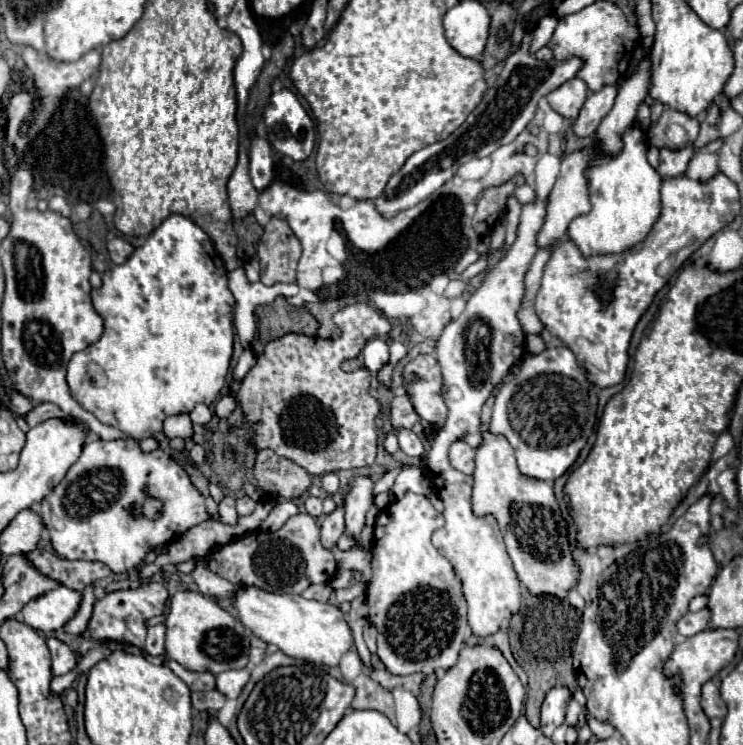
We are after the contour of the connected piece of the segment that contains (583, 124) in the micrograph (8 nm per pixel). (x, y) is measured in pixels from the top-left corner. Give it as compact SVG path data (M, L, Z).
M605 85L601 91L589 93L579 117L573 123L573 131L579 137L587 137L587 135L595 133L595 129L599 127L603 117L611 111L613 101L617 97L617 91L619 91L617 85Z

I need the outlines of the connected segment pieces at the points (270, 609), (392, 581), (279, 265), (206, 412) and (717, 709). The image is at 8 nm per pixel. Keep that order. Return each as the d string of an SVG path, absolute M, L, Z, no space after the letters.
M257 587L243 589L233 599L239 621L249 627L261 641L277 645L285 655L315 665L337 667L339 659L353 647L353 635L339 607L303 599L301 595L275 595Z
M405 493L403 499L399 501L391 501L377 517L375 523L375 539L373 539L373 575L367 587L367 607L369 607L369 623L377 627L377 655L383 661L383 665L387 667L387 671L391 671L393 675L413 675L413 673L433 673L435 669L449 669L453 667L453 663L457 663L457 655L461 651L461 647L465 647L465 631L467 631L467 603L461 591L461 579L455 575L451 563L431 545L431 535L435 529L439 529L443 525L443 513L435 511L435 507L429 503L429 499L425 495L417 495L417 493Z
M269 219L259 241L257 255L261 263L261 283L295 283L297 263L301 259L301 243L293 231L289 231L285 219Z
M199 403L199 405L195 405L195 409L189 413L189 417L191 417L191 421L193 421L195 425L207 425L207 423L211 421L211 409L209 409L207 405Z
M707 681L707 683L703 685L701 707L703 707L703 711L705 711L705 715L707 715L709 719L713 719L713 717L721 717L721 719L723 719L723 717L727 715L727 705L725 705L725 701L721 699L719 687L717 687L713 681Z

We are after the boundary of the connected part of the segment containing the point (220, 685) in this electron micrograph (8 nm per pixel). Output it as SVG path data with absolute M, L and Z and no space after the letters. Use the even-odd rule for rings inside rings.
M235 669L235 671L225 671L217 677L217 691L227 695L229 699L235 699L245 683L249 681L249 671L247 669Z

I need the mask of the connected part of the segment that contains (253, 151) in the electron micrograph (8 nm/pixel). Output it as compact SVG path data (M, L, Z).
M253 135L249 143L249 175L257 191L263 191L273 181L271 145L257 135Z

